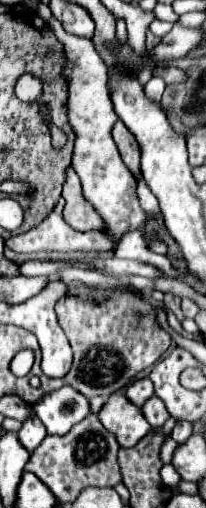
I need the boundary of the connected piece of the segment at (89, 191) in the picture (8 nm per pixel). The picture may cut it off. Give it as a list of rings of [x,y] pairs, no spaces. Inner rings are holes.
[[[51,17],[49,27],[65,45],[65,53],[69,57],[69,65],[65,71],[65,77],[69,81],[69,121],[77,135],[73,167],[81,179],[83,195],[105,219],[105,229],[113,231],[117,237],[123,237],[129,231],[141,231],[143,237],[155,237],[155,233],[143,231],[143,209],[139,207],[139,199],[135,193],[135,177],[121,161],[117,145],[111,137],[111,130],[115,125],[115,111],[109,101],[109,75],[103,59],[99,57],[89,39],[69,35],[55,17]]]

